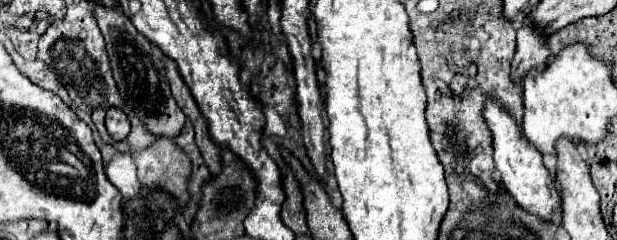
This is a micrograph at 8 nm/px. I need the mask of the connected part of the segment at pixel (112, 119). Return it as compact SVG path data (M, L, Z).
M110 107L110 111L106 113L106 129L108 129L112 139L116 139L116 141L126 139L128 133L130 133L130 119L128 119L128 115L122 109L116 109L116 107L112 109Z

